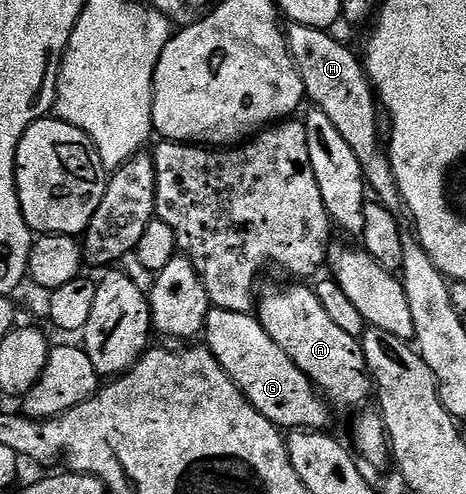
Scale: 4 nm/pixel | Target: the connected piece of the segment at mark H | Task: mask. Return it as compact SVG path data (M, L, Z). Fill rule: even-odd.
M289 23L284 32L291 57L299 69L304 98L308 102L310 99L316 110L327 113L327 118L335 124L335 129L339 129L343 141L351 145L351 153L359 157L366 188L377 194L374 195L376 202L382 203L392 215L404 216L405 198L397 184L378 119L379 100L358 52L356 55L347 44L329 35L333 33L319 27Z

